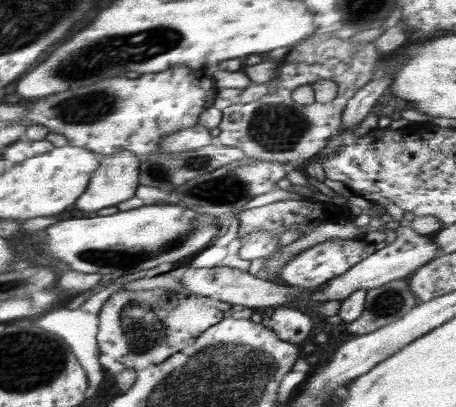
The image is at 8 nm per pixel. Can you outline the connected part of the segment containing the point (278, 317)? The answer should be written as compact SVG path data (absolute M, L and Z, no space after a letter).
M276 308L270 317L270 328L286 342L299 345L313 331L312 315L301 308Z

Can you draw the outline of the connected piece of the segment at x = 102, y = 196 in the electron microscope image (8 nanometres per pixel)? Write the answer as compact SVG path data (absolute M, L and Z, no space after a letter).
M130 151L105 155L74 206L82 212L96 212L132 198L140 185L139 166L139 158Z

